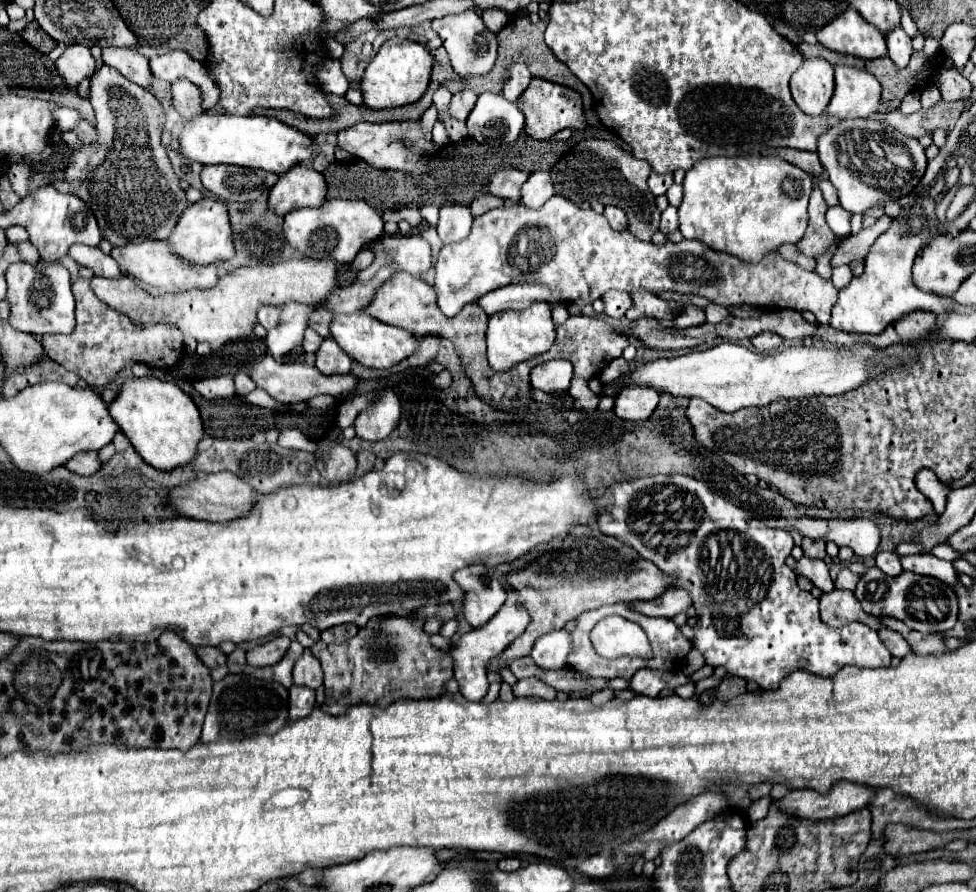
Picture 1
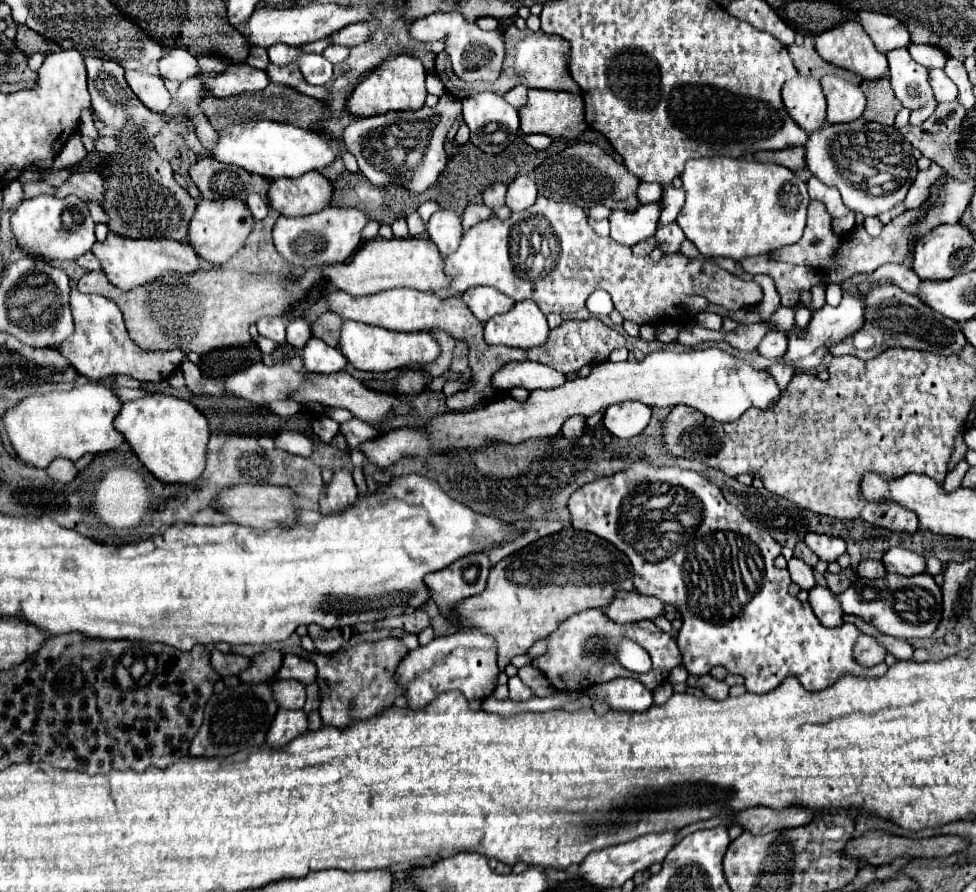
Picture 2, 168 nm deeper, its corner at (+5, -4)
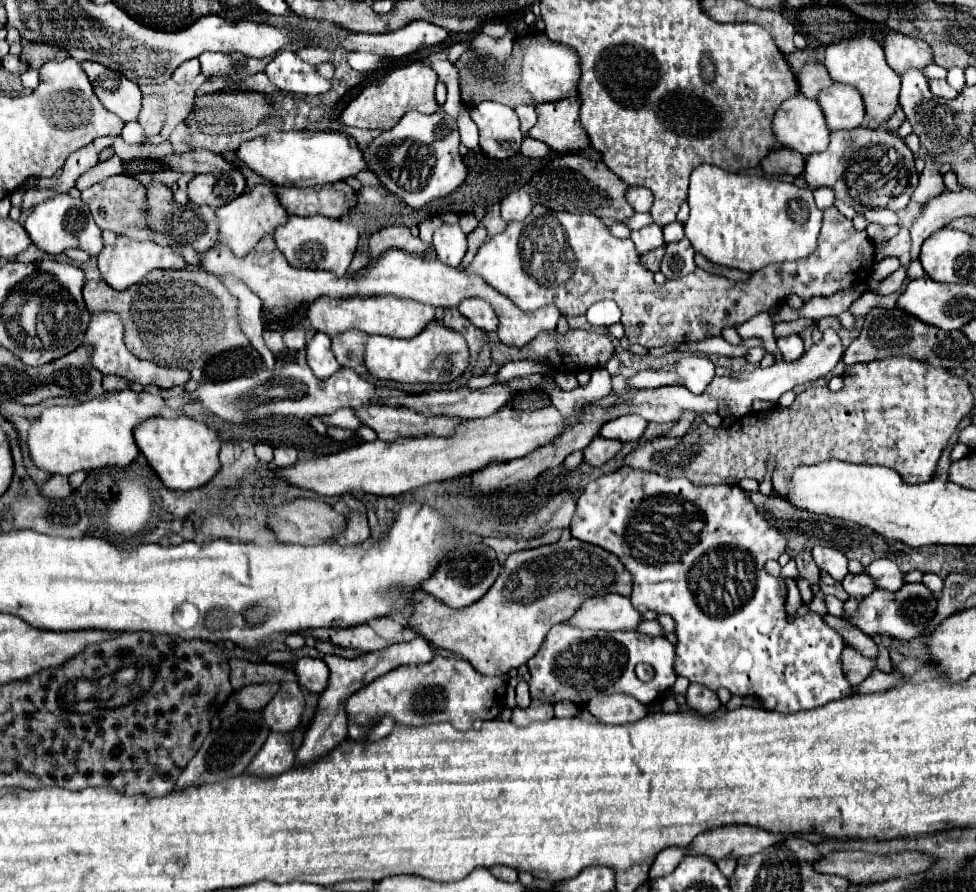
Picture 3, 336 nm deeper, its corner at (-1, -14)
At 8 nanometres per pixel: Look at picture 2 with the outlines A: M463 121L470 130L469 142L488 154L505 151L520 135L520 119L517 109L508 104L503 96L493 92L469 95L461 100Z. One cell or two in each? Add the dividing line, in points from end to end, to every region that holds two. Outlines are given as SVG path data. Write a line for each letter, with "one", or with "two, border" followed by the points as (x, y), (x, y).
A: one

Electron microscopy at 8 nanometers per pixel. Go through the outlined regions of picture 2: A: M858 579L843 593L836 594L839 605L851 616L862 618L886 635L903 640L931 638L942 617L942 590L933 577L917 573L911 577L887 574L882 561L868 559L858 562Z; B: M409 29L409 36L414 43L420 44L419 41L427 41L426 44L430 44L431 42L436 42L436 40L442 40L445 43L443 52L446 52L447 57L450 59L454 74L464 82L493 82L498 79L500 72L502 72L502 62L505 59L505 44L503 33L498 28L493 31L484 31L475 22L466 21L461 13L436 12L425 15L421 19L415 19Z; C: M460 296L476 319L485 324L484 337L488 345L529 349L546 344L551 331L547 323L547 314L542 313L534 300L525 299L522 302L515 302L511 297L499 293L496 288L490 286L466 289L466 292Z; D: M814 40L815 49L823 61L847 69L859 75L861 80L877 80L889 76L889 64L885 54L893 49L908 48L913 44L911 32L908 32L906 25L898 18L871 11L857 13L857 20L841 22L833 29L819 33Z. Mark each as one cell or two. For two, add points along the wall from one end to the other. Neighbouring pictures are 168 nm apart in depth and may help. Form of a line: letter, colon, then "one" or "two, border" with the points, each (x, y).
A: two, border (887, 574), (878, 578), (858, 578)
B: one
C: two, border (515, 302), (509, 309), (492, 316), (484, 323)
D: two, border (858, 19), (858, 22), (873, 44), (884, 54)

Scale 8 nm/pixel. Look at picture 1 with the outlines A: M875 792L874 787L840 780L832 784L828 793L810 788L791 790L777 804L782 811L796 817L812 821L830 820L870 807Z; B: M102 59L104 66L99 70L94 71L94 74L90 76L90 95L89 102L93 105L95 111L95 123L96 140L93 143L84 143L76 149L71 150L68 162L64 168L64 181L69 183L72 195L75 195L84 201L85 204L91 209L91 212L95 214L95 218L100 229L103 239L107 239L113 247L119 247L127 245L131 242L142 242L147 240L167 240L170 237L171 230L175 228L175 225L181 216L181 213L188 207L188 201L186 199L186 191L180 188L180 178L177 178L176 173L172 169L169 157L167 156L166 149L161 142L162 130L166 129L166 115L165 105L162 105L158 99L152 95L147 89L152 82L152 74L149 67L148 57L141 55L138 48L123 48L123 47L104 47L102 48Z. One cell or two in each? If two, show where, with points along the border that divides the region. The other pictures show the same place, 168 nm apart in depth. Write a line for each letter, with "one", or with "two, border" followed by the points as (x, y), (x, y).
A: one
B: two, border (104, 65), (116, 68), (129, 80), (146, 88)

